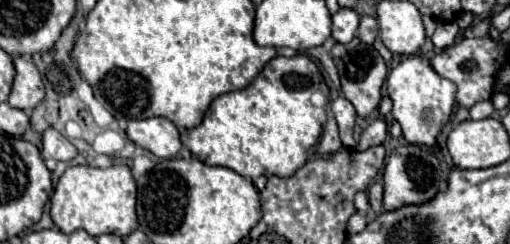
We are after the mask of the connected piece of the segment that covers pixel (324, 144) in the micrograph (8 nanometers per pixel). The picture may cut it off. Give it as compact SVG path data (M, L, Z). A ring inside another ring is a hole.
M330 114L328 120L326 120L322 138L318 142L318 154L334 154L340 148L342 148L342 142L340 142L340 136L338 136L338 126L336 126L334 116Z

